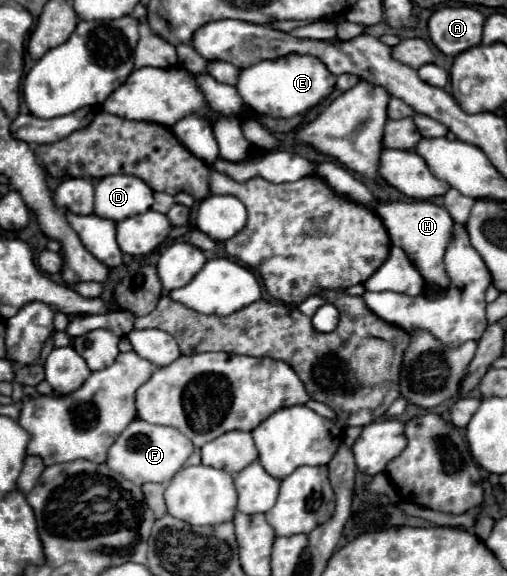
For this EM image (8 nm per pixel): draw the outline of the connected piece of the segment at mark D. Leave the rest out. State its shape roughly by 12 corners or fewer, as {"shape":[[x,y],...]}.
{"shape":[[136,176],[98,182],[94,212],[120,222],[154,204]]}

